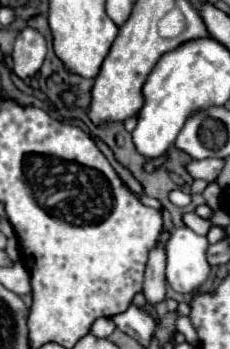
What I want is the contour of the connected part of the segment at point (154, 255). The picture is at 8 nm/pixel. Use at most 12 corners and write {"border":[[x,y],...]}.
{"border":[[161,231],[149,253],[143,293],[151,305],[165,299],[165,243]]}

